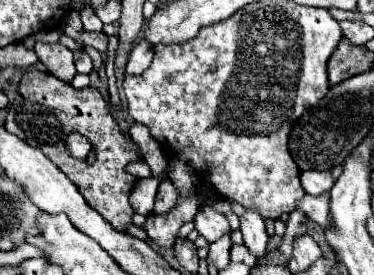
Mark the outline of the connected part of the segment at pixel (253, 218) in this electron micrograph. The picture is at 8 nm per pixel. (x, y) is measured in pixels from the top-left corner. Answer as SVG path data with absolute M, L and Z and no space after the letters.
M246 209L240 217L240 231L244 235L244 245L256 255L262 257L268 243L268 233L264 225L264 217L256 209Z

